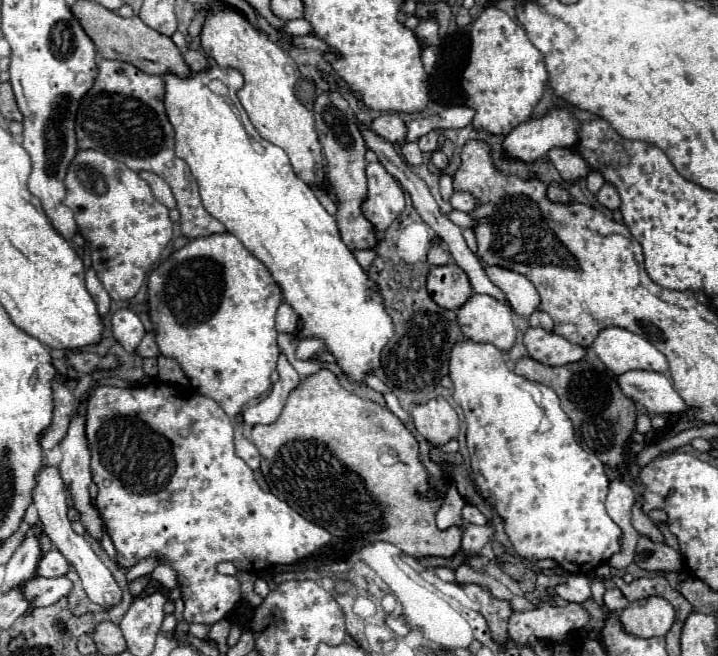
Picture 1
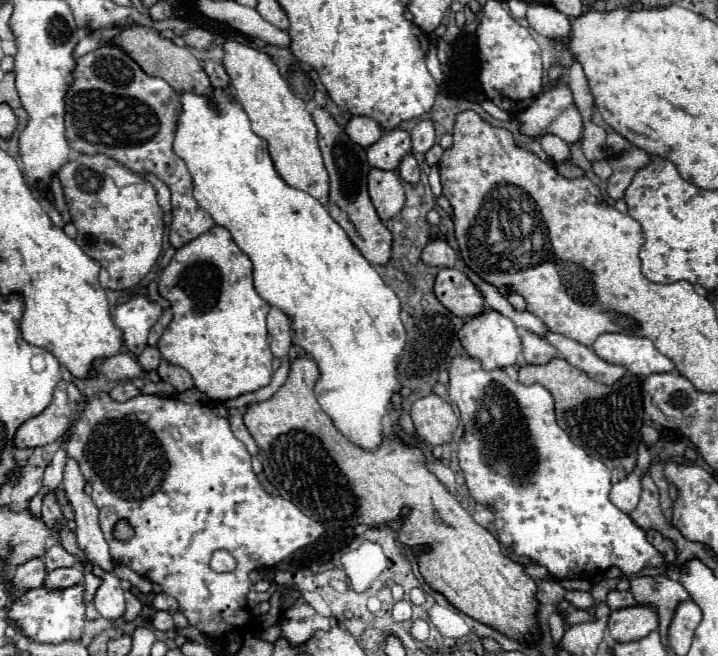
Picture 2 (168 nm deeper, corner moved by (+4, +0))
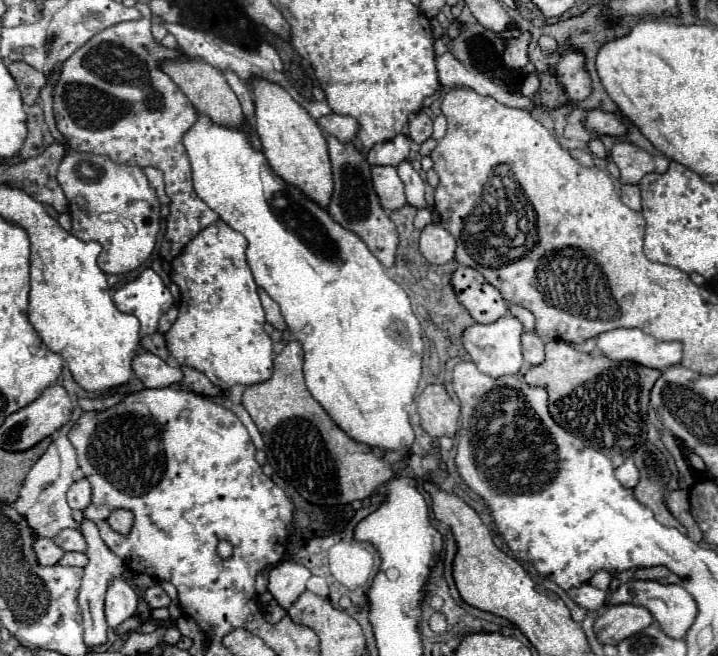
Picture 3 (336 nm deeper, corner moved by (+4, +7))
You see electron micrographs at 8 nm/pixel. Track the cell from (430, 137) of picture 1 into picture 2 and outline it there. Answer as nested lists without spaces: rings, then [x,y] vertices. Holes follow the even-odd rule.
[[[421,121],[417,127],[411,131],[411,141],[413,141],[413,151],[429,151],[435,145],[435,129],[433,121]]]

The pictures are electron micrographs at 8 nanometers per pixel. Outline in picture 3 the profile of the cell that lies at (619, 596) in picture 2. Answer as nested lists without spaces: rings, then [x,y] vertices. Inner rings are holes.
[[[631,580],[621,584],[611,598],[611,604],[637,604],[647,608],[653,618],[659,622],[661,630],[669,636],[669,638],[683,638],[687,634],[687,630],[691,628],[695,616],[697,616],[697,604],[693,600],[693,596],[679,584],[661,584],[655,580]]]

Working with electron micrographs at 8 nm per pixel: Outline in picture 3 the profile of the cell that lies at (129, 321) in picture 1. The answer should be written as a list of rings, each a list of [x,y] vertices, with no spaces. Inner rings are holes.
[[[145,268],[135,280],[117,288],[113,302],[121,312],[133,314],[141,322],[141,336],[157,332],[159,318],[173,306],[173,296],[153,268]]]

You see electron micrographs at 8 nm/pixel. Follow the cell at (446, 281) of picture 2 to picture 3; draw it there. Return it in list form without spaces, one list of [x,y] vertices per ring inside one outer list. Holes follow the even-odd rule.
[[[459,266],[453,274],[453,288],[457,288],[459,302],[479,324],[493,324],[509,310],[501,292],[491,286],[475,268]]]

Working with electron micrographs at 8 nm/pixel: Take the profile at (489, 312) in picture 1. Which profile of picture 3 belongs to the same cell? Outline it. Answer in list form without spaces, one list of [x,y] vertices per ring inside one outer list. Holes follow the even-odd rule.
[[[507,314],[501,320],[487,324],[487,326],[485,324],[469,326],[463,334],[463,346],[483,374],[487,374],[491,378],[499,378],[499,376],[507,376],[507,374],[517,374],[521,370],[521,366],[523,366],[521,334],[523,334],[521,322],[515,316]]]

